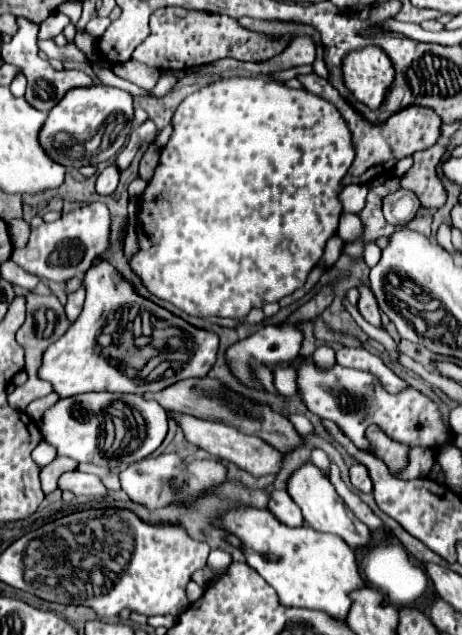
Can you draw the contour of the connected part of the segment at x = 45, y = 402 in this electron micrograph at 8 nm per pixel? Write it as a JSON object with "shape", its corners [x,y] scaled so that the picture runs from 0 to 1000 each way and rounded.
{"shape":[[[108,617],[104,624],[82,627],[82,630],[74,630],[74,633],[65,633],[65,636],[61,636],[61,643],[56,643],[56,652],[61,652],[65,658],[74,658],[74,661],[87,661],[87,658],[91,658],[91,652],[95,652],[108,639],[117,639],[126,627],[130,627],[130,624],[121,624],[117,617]]]}

